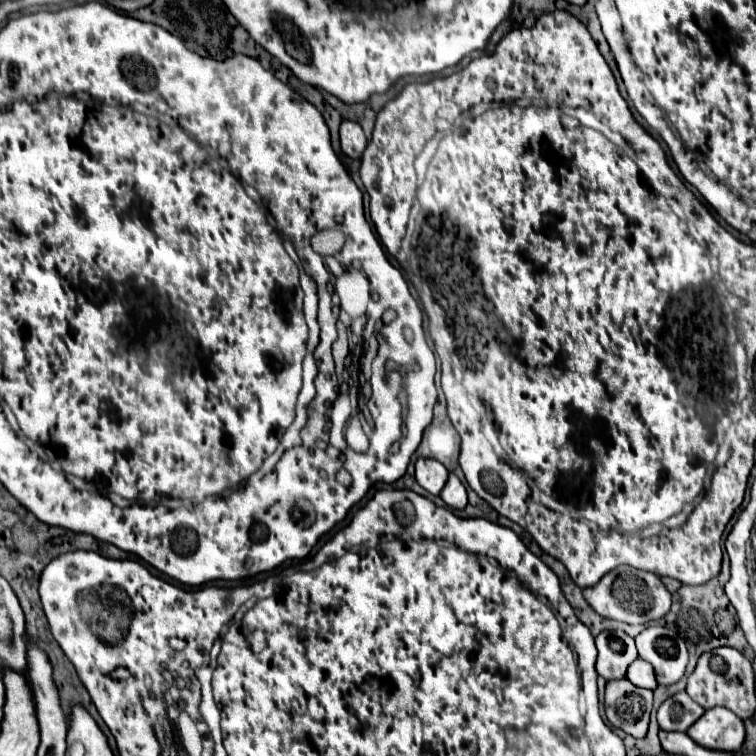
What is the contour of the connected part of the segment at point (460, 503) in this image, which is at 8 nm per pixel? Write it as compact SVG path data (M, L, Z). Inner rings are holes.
M454 472L450 474L450 478L448 478L448 482L446 482L446 486L444 486L440 498L442 498L450 508L454 508L454 510L466 508L466 504L468 504L466 488L464 488L464 484L456 478Z

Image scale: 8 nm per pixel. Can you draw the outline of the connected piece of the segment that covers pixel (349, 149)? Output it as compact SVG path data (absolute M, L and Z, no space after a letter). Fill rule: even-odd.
M342 120L342 126L340 126L340 144L342 144L342 152L346 156L360 158L364 148L366 148L366 136L364 136L362 128L356 122Z

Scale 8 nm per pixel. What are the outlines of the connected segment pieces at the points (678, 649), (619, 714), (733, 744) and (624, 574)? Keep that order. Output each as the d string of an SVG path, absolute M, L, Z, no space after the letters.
M648 626L636 636L638 656L654 666L656 680L670 686L684 676L688 664L688 650L684 640L666 626Z
M628 678L610 680L604 694L606 718L634 738L644 738L652 712L652 690L638 688Z
M710 708L688 730L688 736L708 750L736 754L744 742L744 722L726 708Z
M618 566L616 570L608 572L596 586L584 588L584 598L604 618L626 624L650 624L654 620L660 620L668 614L672 604L672 594L666 590L656 574L636 570L632 566Z

